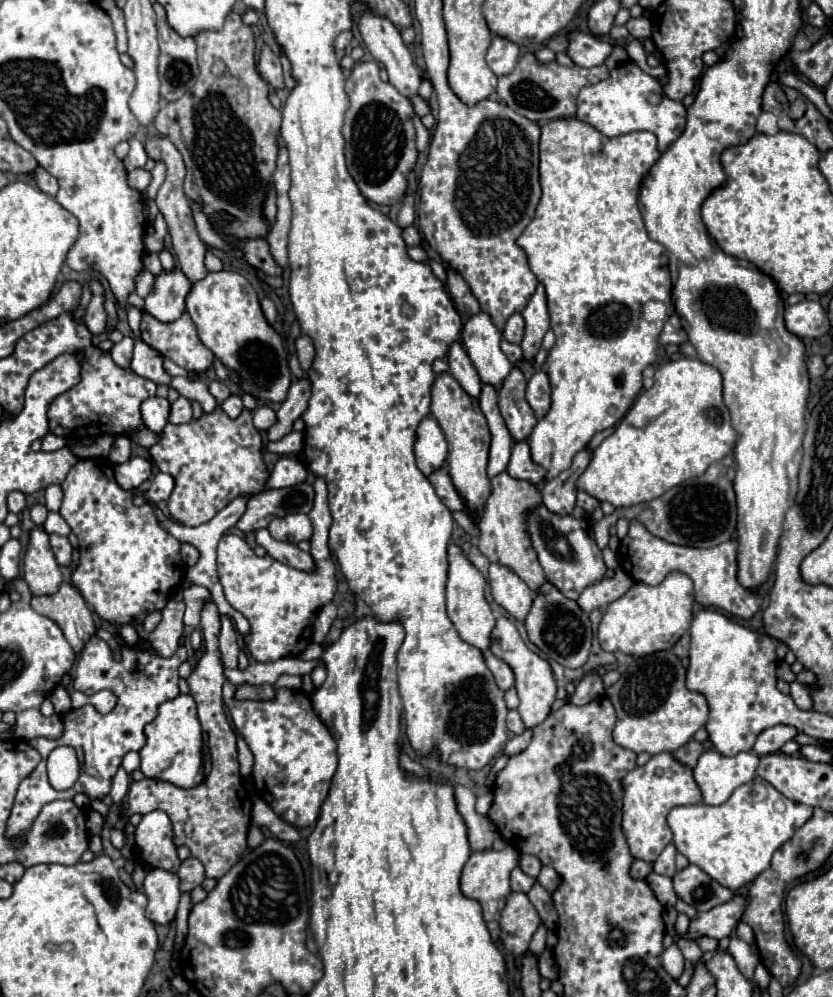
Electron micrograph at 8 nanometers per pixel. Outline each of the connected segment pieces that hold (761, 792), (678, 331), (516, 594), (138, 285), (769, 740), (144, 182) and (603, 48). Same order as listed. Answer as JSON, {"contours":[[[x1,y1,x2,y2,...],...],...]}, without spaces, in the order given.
{"contours":[[[755,777,751,783,737,787,723,805,709,807,697,803,675,807,667,815,667,823,673,831,677,851,683,853,689,863,703,869,719,885,737,891,769,867,771,855,791,839,811,815,811,807,787,799,773,785]],[[673,313,673,315,665,321,665,327,663,327,663,331,661,331,659,335,659,343,662,346,669,345,669,343,681,345,681,343,685,343,685,341,687,341,687,335,685,335,685,331,683,331,683,327,681,327,681,319,679,319,677,313]],[[491,563,489,585,495,603,499,603,515,619,527,617,533,603,533,591,527,587,527,583,523,583,523,579,519,579,519,575,515,575,509,567]],[[141,269,139,275,135,277,135,293,139,297,147,297,153,289,153,275,147,269]],[[777,725,771,729,765,729,757,741,755,741,755,753,757,755,769,755,769,753,777,753,787,741,797,737,797,729,789,727,789,725]],[[137,169,135,175,133,175,133,171,129,173,129,185,135,187,137,191,145,193,147,187,149,187,149,183,151,183,151,173,147,169]],[[573,31,567,35,569,45,567,45,567,55,571,61,579,67,595,67,601,65,613,51,613,43,601,41,589,33]]]}

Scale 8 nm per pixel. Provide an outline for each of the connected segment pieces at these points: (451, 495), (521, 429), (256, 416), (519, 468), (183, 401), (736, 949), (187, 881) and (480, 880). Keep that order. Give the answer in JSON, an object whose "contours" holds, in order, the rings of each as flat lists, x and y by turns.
{"contours":[[[445,467,439,469,439,471,435,471,435,473,429,477,429,481,431,481,431,485,435,487,439,499,441,499,451,511,465,511,465,501,463,501,463,497,457,493,455,485,451,483,451,477,449,477,449,473,447,473]],[[513,367,499,389,499,411,515,441,527,439,537,423,537,417,525,399,525,387,527,379,521,369]],[[259,407,259,409,253,413,253,425,255,425,257,429,267,431,273,423,275,423,275,411,273,411,271,407]],[[515,443,511,449,511,459,507,465,507,473,515,479,527,479,531,483,541,483,545,477,545,469,535,465,529,455,529,443]],[[179,397,173,405,171,405,171,413,169,413,169,423,189,423,193,415,191,409,191,401,187,397]],[[733,935,727,951,733,955,733,959,735,959,739,971,743,973,743,977,749,979,749,981,753,981,753,971,755,971,755,965,759,963,759,957,753,955,751,947,745,941,741,941,739,937]],[[189,857,189,859,185,859,185,861,181,863,177,875,179,875,179,879,181,879,181,887,179,887,181,893,193,891,193,889,199,887,199,885,203,883,203,879,205,879,205,871,203,871,201,861,197,861,197,859,193,859,193,857]],[[507,845,503,851,495,851,495,849,473,851,469,861,465,863,463,873,461,873,461,893,469,899,479,901,479,905,483,907,485,921,497,921,499,919,499,913,505,905,505,899,511,893,509,873,517,865,517,859,519,859,519,853,511,845]]]}

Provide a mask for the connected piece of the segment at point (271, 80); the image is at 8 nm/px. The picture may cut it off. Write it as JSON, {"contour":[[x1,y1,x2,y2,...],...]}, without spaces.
{"contour":[[267,45,261,49,261,57,259,57,257,69,259,69,261,77,263,77,269,85,273,85,275,89,285,89,283,69,281,69,281,63,279,63,279,55,273,53]]}

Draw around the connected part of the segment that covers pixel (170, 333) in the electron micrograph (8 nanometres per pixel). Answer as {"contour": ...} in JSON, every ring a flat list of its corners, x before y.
{"contour":[[145,311,139,333,145,343,151,343,151,347,157,349,163,357,173,359,187,371,205,371,213,365,215,355,199,341,195,323,187,311,171,323,161,323]]}

